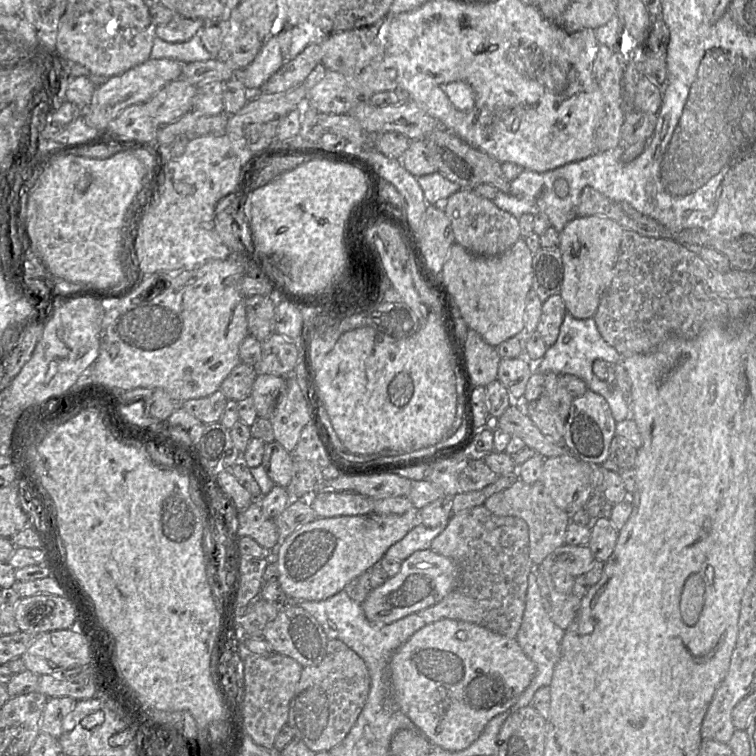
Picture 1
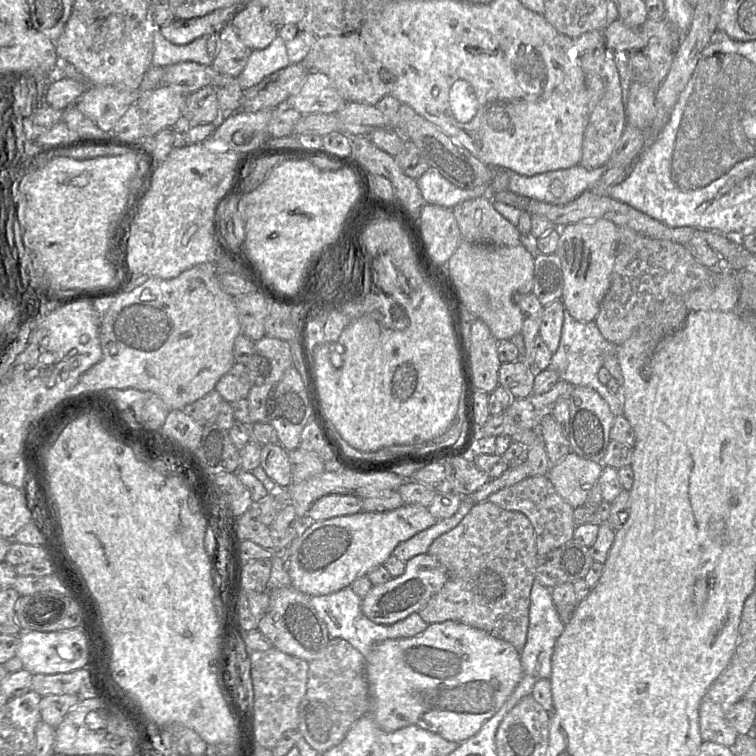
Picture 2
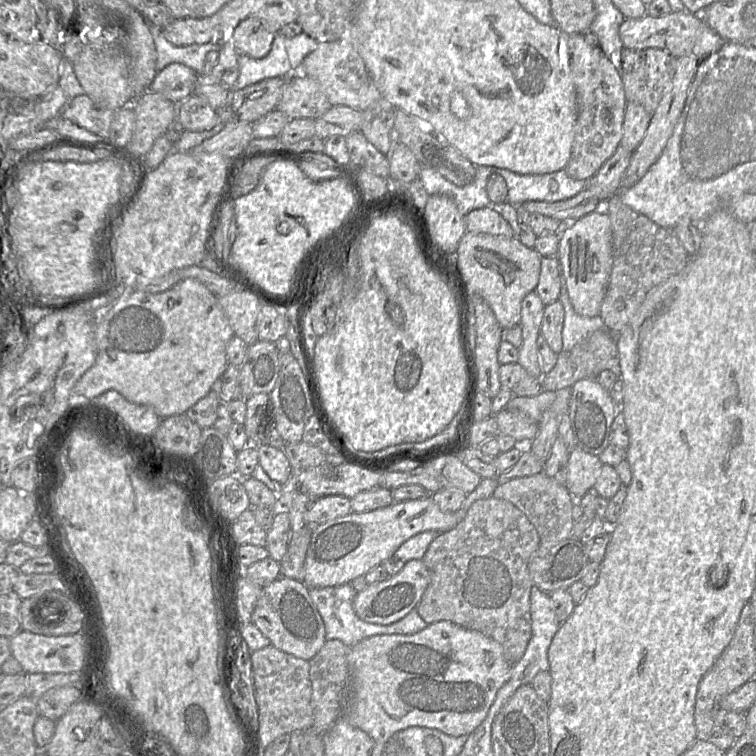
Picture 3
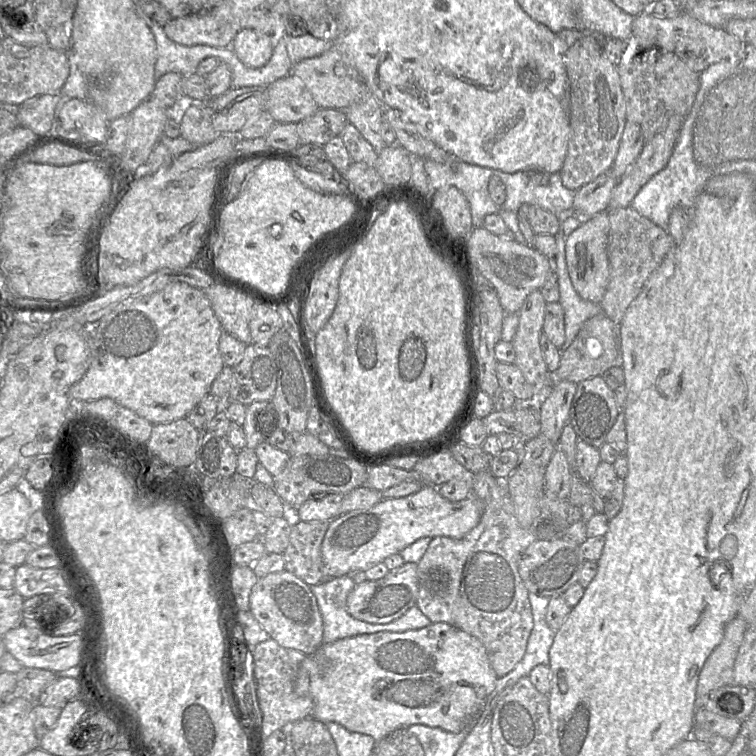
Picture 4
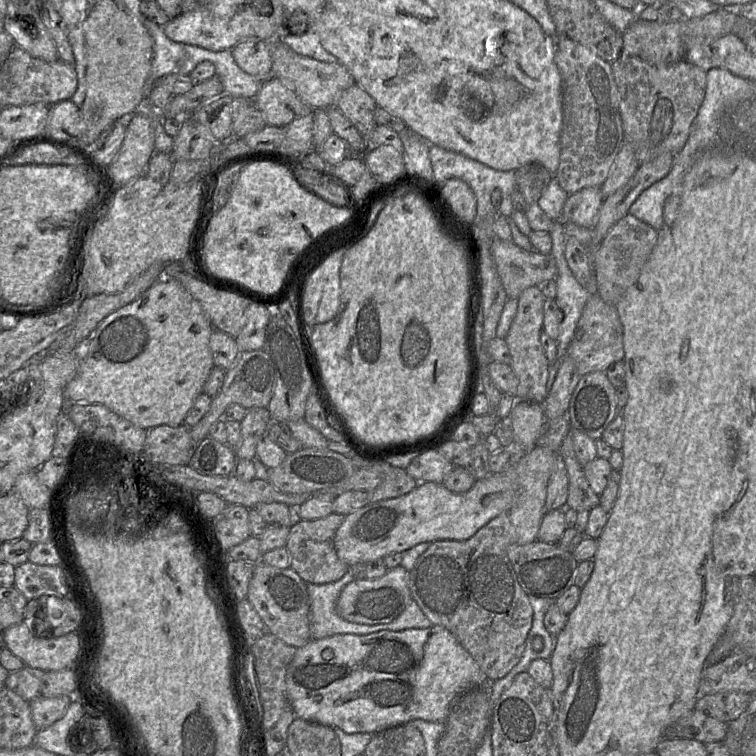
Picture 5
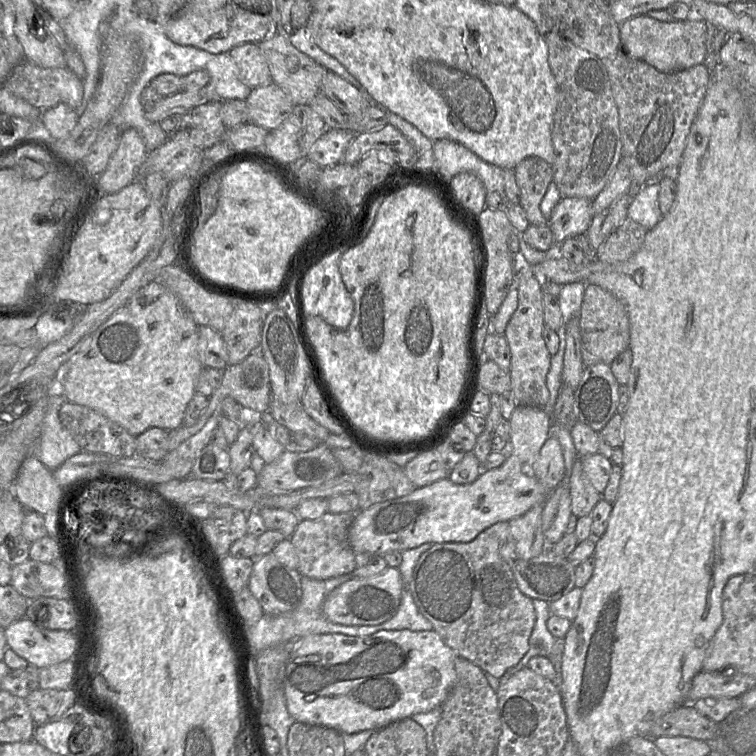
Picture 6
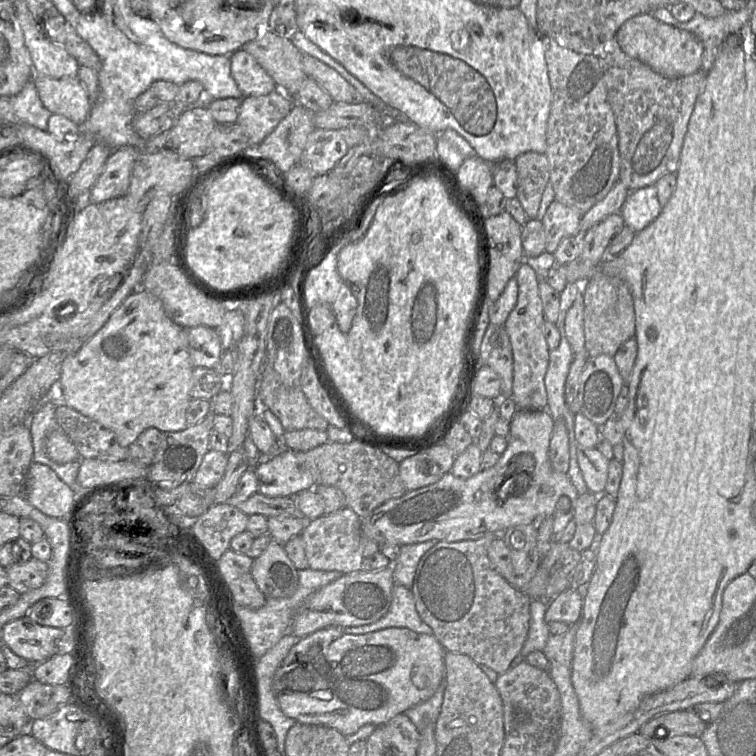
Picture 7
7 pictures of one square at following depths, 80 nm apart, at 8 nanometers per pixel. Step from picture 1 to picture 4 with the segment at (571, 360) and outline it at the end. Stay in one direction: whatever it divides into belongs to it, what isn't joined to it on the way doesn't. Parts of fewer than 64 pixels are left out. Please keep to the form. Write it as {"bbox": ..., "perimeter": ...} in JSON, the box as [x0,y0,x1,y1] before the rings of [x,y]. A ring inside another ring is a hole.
{"bbox":[551,228,603,352],"perimeter":[[[561,228],[554,236],[556,239],[556,255],[551,261],[558,280],[558,302],[564,311],[565,341],[559,348],[562,352],[572,344],[585,321],[603,311],[600,303],[584,300],[574,289],[565,259],[566,237]]]}

